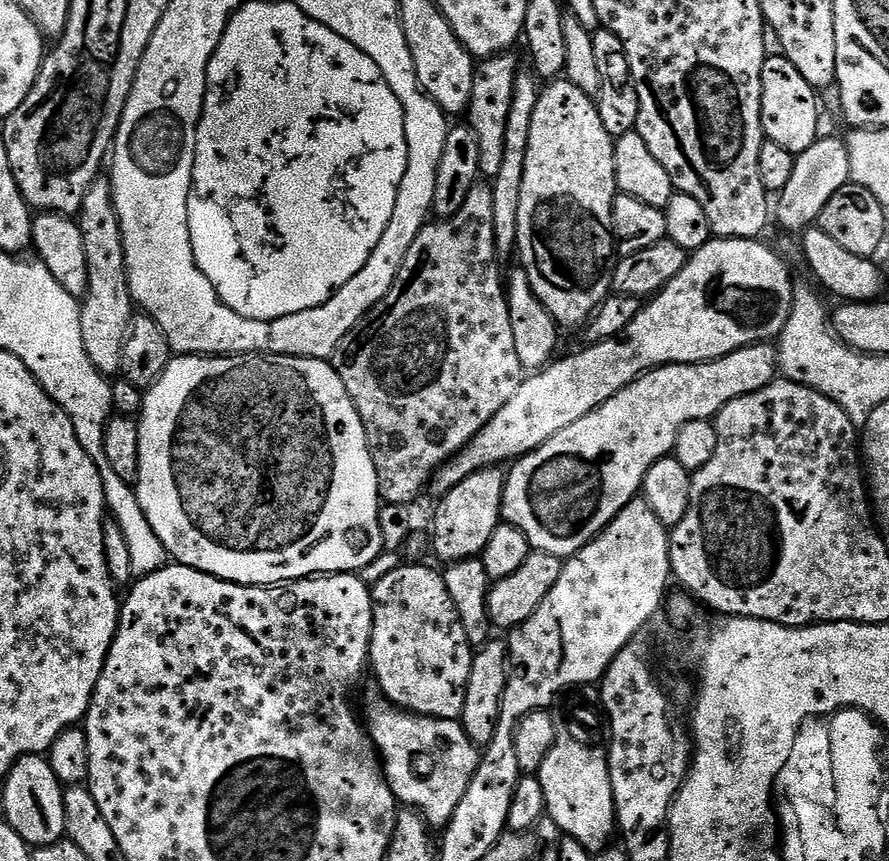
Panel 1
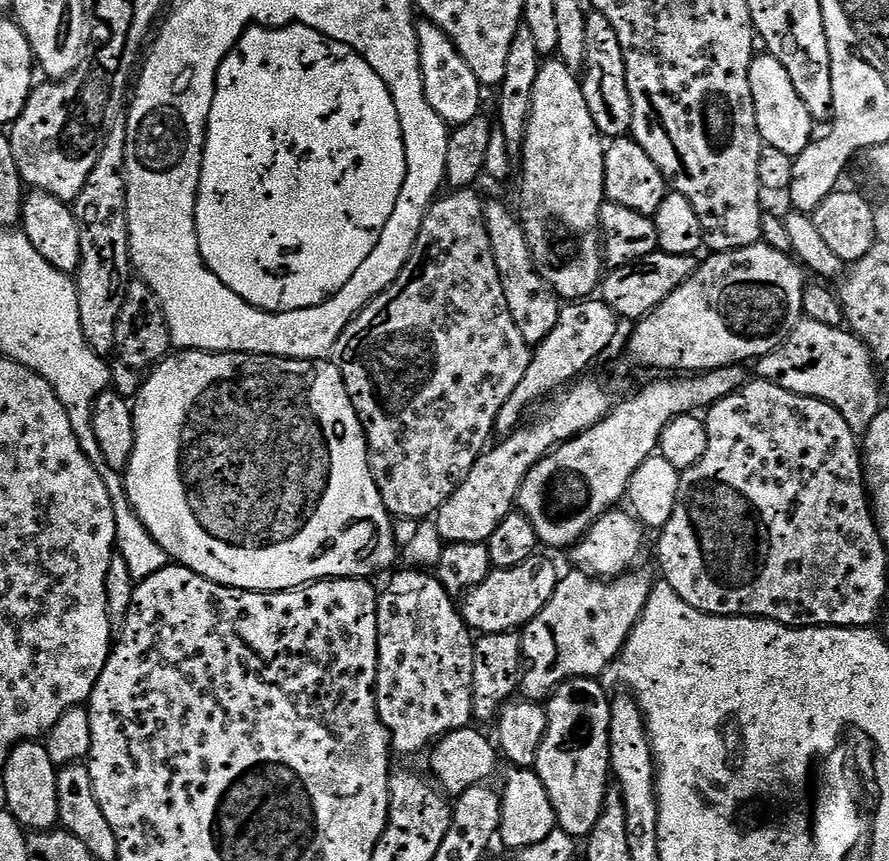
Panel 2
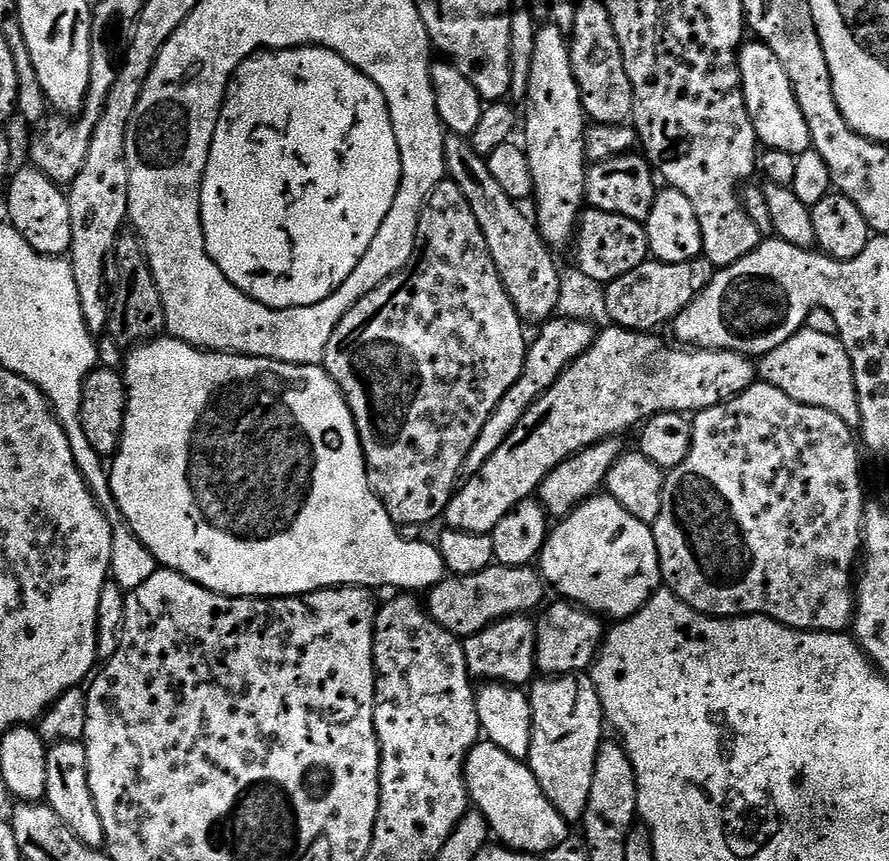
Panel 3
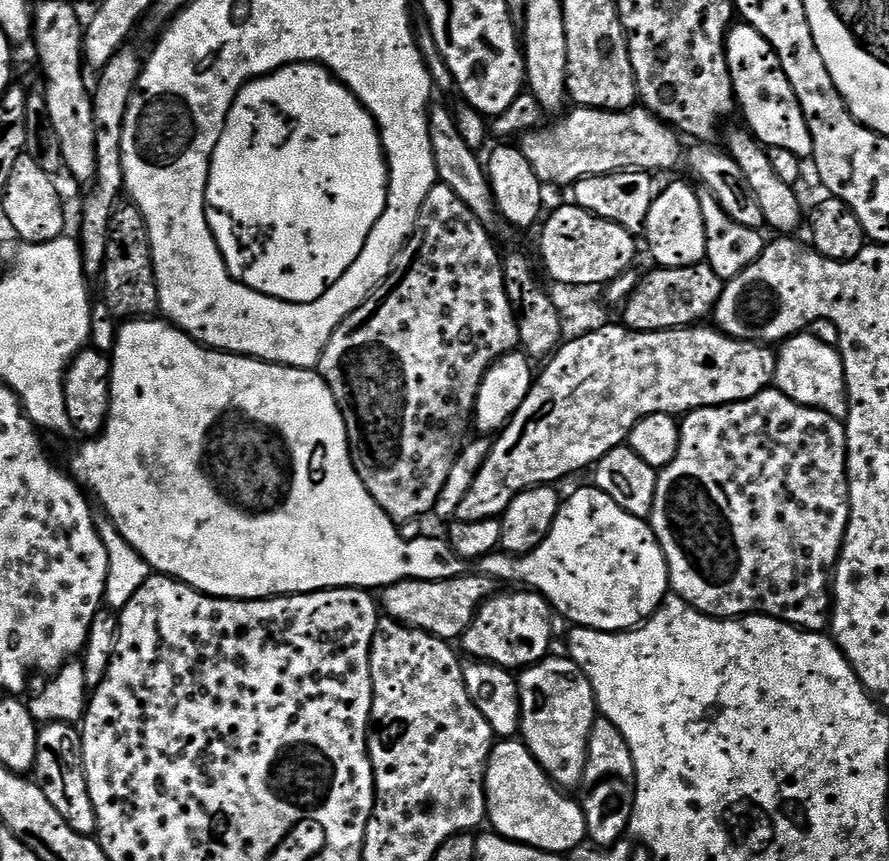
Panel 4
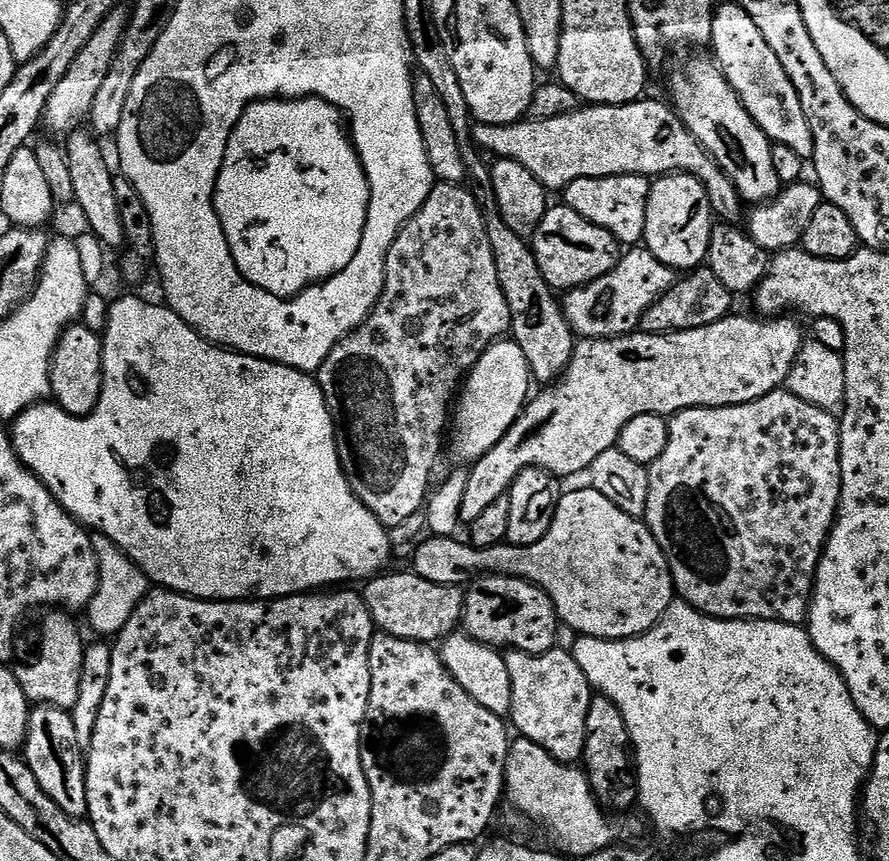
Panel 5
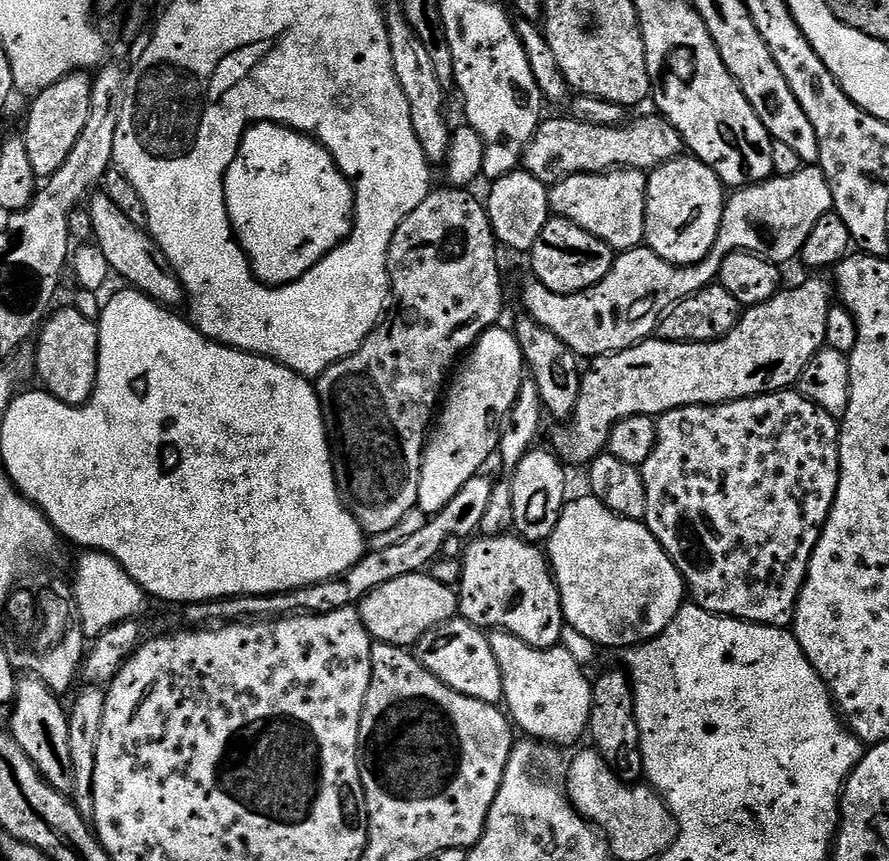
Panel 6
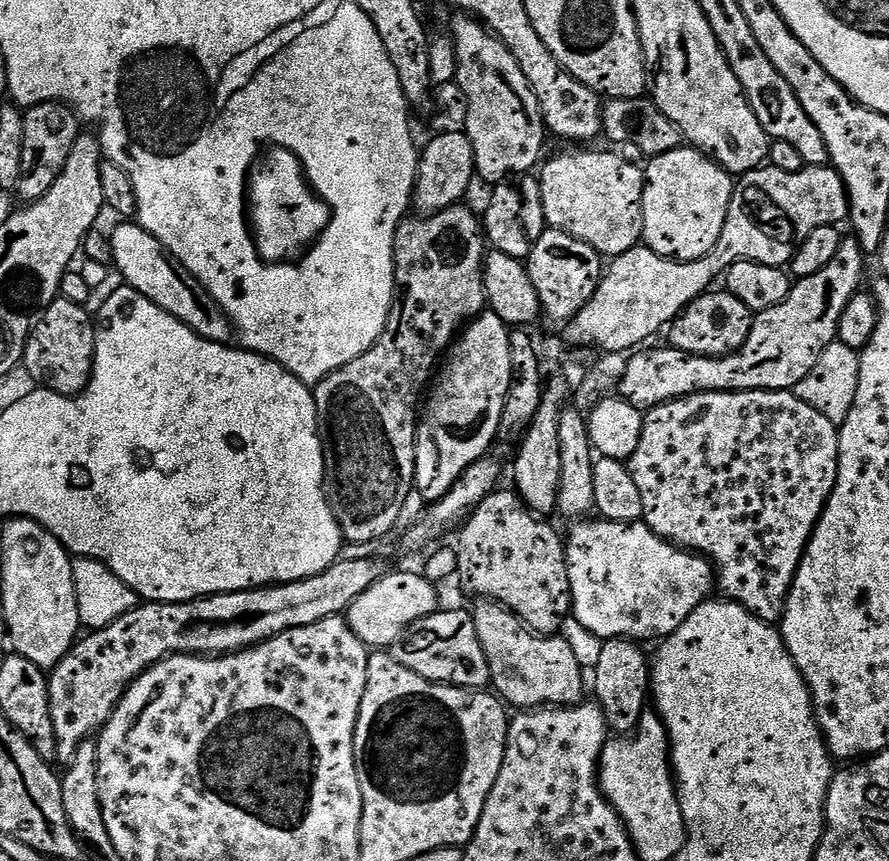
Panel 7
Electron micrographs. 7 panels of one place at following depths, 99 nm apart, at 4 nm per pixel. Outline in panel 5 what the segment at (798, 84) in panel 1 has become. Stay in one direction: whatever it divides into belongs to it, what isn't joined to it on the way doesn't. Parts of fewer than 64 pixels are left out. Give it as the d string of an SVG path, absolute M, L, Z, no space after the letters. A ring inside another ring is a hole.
M728 2L728 4L721 3L717 7L714 14L710 48L711 51L716 51L714 60L720 73L728 79L728 85L738 94L742 106L746 106L750 118L754 118L754 122L768 135L768 139L773 144L790 146L790 150L794 150L794 154L805 158L811 157L814 150L814 138L810 134L810 122L806 122L806 114L802 114L802 102L798 102L798 90L794 90L794 82L790 82L790 78L786 78L786 70L782 70L782 62L778 62L774 50L770 50L770 46L766 46L766 38L762 38L758 26L754 26L754 18L750 18L750 14L746 14L746 10L742 10L742 6Z

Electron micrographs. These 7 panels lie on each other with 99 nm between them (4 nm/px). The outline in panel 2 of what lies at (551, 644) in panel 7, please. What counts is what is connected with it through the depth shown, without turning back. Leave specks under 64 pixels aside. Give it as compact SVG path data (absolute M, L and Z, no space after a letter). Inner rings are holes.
M579 676L577 680L557 686L548 697L548 725L534 769L542 786L546 786L559 831L573 838L587 838L594 830L610 790L608 731L612 701L600 682L596 678Z

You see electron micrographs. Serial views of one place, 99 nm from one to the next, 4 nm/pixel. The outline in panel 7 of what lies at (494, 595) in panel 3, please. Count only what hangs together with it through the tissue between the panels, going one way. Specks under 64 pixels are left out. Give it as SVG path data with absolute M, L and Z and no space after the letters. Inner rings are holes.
M389 571L366 594L358 594L348 608L346 619L350 630L370 650L388 650L395 640L414 622L434 614L440 607L440 596L437 585L427 580L419 571Z

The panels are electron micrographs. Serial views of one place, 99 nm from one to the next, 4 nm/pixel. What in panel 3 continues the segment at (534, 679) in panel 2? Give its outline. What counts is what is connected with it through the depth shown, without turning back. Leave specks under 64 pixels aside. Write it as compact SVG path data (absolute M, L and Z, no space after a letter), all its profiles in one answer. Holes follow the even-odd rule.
M571 602L559 603L549 603L536 625L536 667L544 676L567 676L591 669L606 636L605 621L596 613Z

